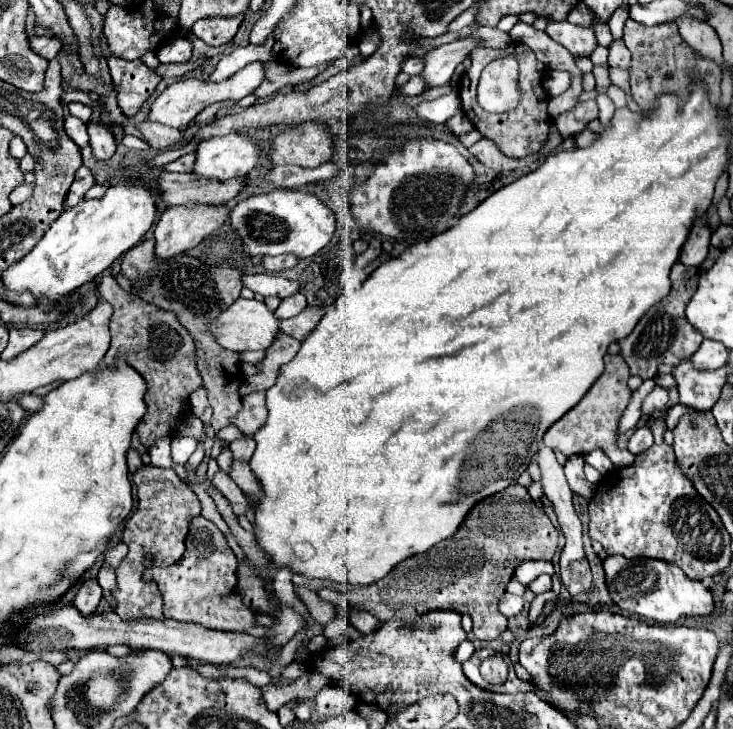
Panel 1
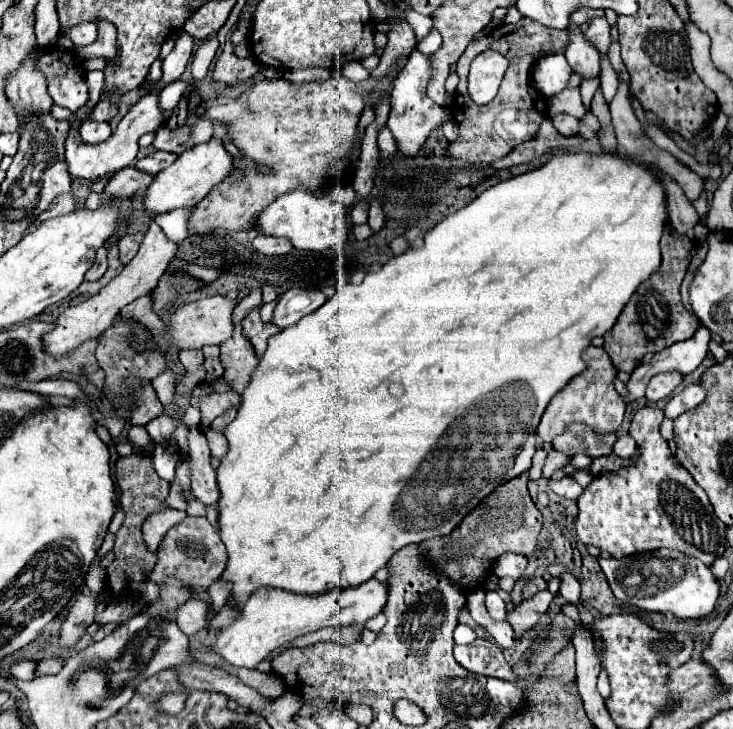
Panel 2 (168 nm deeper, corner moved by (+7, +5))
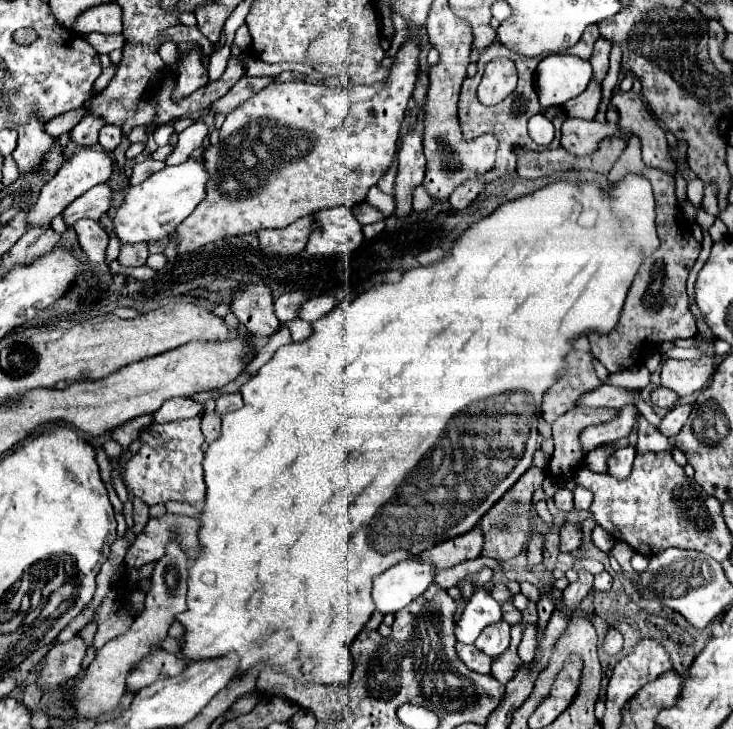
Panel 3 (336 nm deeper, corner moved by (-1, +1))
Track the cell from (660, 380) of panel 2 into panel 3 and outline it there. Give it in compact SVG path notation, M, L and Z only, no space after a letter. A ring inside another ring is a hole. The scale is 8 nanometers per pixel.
M697 333L695 339L697 349L701 351L699 359L669 359L661 365L661 385L673 389L679 397L687 397L695 391L701 391L715 375L715 341L703 339L701 333Z

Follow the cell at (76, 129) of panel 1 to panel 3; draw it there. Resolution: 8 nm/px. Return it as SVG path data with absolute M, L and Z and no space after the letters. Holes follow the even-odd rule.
M83 147L79 149L79 153L75 153L41 189L37 203L33 205L33 209L29 209L27 213L27 225L29 227L47 227L51 225L53 217L57 217L71 201L75 201L77 197L81 197L87 189L105 183L113 173L113 163L111 157L105 151L91 151L91 147Z

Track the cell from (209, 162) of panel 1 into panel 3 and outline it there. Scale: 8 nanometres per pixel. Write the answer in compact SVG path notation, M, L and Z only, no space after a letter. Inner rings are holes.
M189 159L175 167L165 167L145 179L141 185L129 187L123 203L117 207L113 219L113 233L121 241L127 243L155 243L169 237L175 227L193 213L193 209L205 199L205 183L207 173L203 167L203 159Z

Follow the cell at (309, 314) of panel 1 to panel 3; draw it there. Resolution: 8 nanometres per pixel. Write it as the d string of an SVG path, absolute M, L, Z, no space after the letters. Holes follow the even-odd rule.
M321 295L321 297L313 297L309 299L303 307L301 307L301 313L299 317L305 319L305 321L317 321L319 317L327 315L335 305L339 303L337 297L331 297L331 295Z

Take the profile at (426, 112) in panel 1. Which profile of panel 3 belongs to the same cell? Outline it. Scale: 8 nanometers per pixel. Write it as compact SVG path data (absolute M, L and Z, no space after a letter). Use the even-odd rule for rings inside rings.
M409 131L403 135L403 145L399 149L399 171L393 185L395 217L405 219L413 211L411 193L421 185L425 177L425 155L423 155L423 135L421 131Z

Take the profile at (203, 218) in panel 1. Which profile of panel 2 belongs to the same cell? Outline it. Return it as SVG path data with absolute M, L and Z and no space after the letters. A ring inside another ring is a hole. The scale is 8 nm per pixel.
M151 221L145 237L143 237L143 243L139 247L139 253L131 259L129 265L125 265L125 269L115 277L111 279L97 295L77 303L77 305L71 305L67 307L59 319L55 321L55 329L49 331L45 337L43 337L43 349L53 357L53 359L61 359L65 355L69 355L73 349L77 349L79 345L83 345L85 341L89 339L97 339L105 329L109 329L115 321L115 317L119 315L119 311L135 301L137 297L143 297L143 295L149 295L155 287L157 287L157 281L159 277L167 271L171 259L177 255L177 249L179 249L179 243L171 241L165 237L163 229Z

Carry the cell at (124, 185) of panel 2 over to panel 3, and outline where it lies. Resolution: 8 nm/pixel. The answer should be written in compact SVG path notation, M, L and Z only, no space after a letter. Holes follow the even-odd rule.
M95 185L93 189L89 189L81 197L77 197L77 201L73 201L63 209L61 215L65 225L71 227L77 219L83 219L83 217L99 219L111 207L111 195L113 195L113 189L109 185Z

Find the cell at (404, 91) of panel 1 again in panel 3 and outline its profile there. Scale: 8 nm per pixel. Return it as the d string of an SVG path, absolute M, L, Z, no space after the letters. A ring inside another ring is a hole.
M377 185L369 189L365 201L367 201L371 207L375 207L377 211L381 211L381 215L383 215L385 219L391 217L393 211L395 211L395 201L393 201L393 197L387 195L387 193L383 193Z

